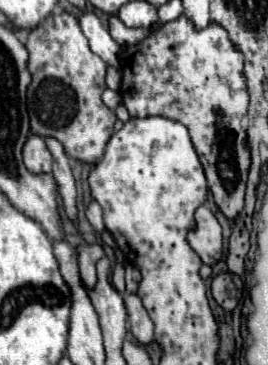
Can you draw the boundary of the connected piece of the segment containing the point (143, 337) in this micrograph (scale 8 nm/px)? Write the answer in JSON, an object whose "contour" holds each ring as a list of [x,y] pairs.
{"contour":[[[128,293],[128,295],[124,295],[124,305],[128,309],[128,323],[130,323],[132,335],[140,343],[150,343],[154,339],[154,325],[150,321],[140,297],[136,293]]]}

